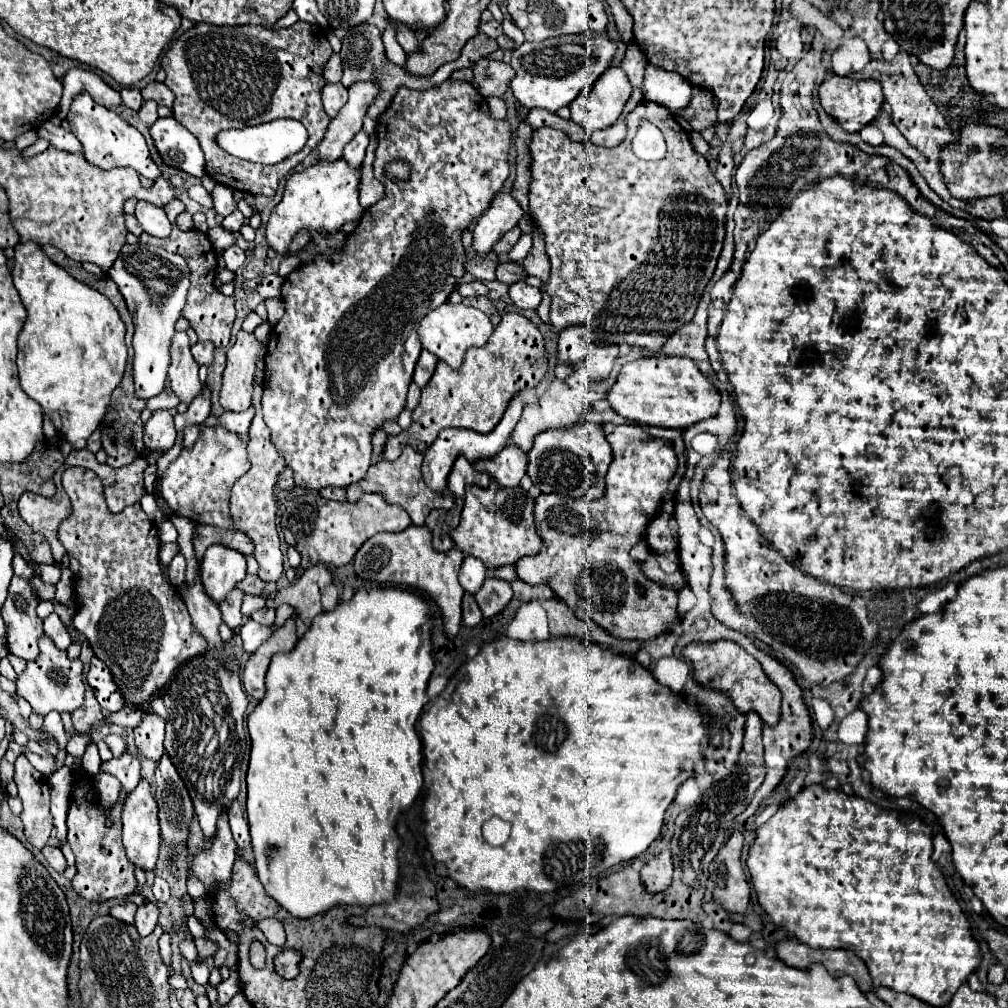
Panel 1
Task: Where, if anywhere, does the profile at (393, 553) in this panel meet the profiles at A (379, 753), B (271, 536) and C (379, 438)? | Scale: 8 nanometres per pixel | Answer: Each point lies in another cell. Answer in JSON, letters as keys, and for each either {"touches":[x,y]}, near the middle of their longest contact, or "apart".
{"A":{"touches":[399,586]},"B":"apart","C":"apart"}

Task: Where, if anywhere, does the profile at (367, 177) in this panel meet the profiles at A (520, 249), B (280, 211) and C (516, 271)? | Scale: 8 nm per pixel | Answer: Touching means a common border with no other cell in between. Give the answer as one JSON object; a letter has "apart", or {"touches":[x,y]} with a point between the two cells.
{"A":"apart","B":{"touches":[358,191]},"C":"apart"}

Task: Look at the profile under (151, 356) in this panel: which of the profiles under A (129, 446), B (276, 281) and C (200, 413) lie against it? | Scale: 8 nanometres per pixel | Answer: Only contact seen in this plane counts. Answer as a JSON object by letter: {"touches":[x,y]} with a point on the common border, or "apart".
{"A":{"touches":[135,394]},"B":"apart","C":"apart"}

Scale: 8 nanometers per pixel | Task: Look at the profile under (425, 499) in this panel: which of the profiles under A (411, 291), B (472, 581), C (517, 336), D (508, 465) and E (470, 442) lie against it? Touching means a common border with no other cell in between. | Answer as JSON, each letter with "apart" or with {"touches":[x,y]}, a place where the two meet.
{"A":{"touches":[361,478]},"B":"apart","C":{"touches":[401,453]},"D":"apart","E":{"touches":[423,478]}}

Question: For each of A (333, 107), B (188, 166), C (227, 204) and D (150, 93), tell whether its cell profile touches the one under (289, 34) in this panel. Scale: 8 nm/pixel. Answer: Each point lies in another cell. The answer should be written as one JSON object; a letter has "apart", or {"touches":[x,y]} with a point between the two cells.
{"A":{"touches":[322,103]},"B":{"touches":[195,137]},"C":{"touches":[225,185]},"D":{"touches":[171,91]}}

